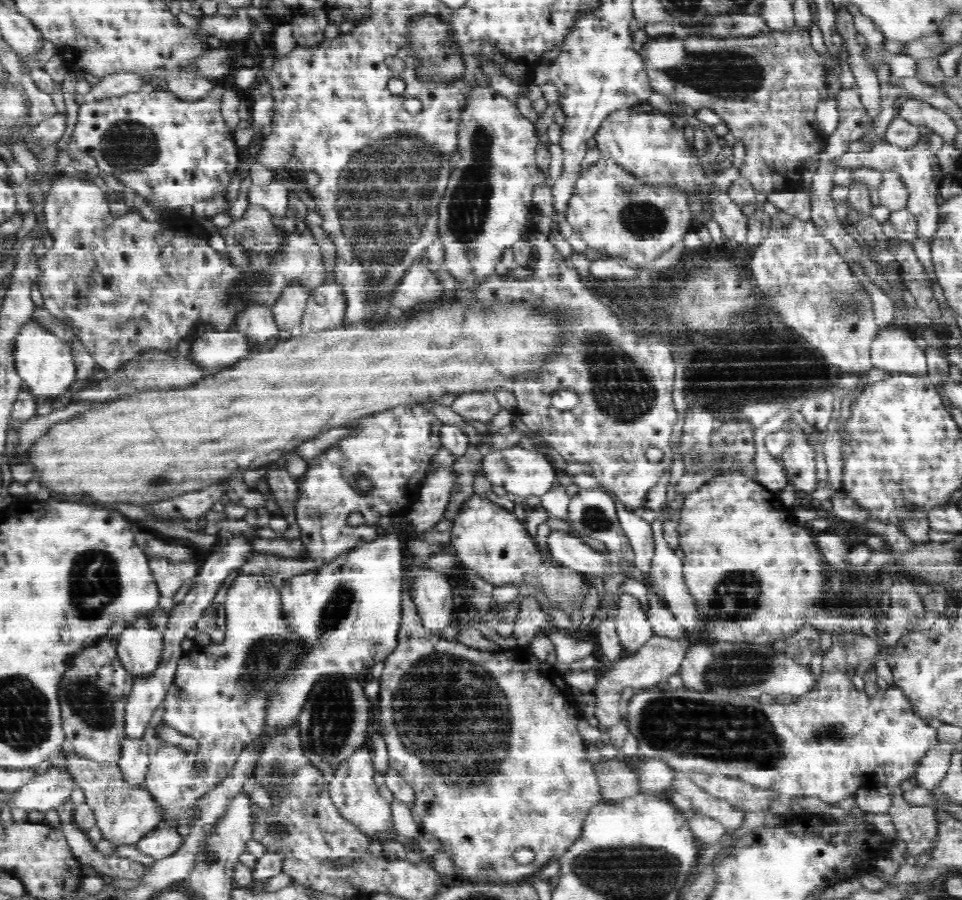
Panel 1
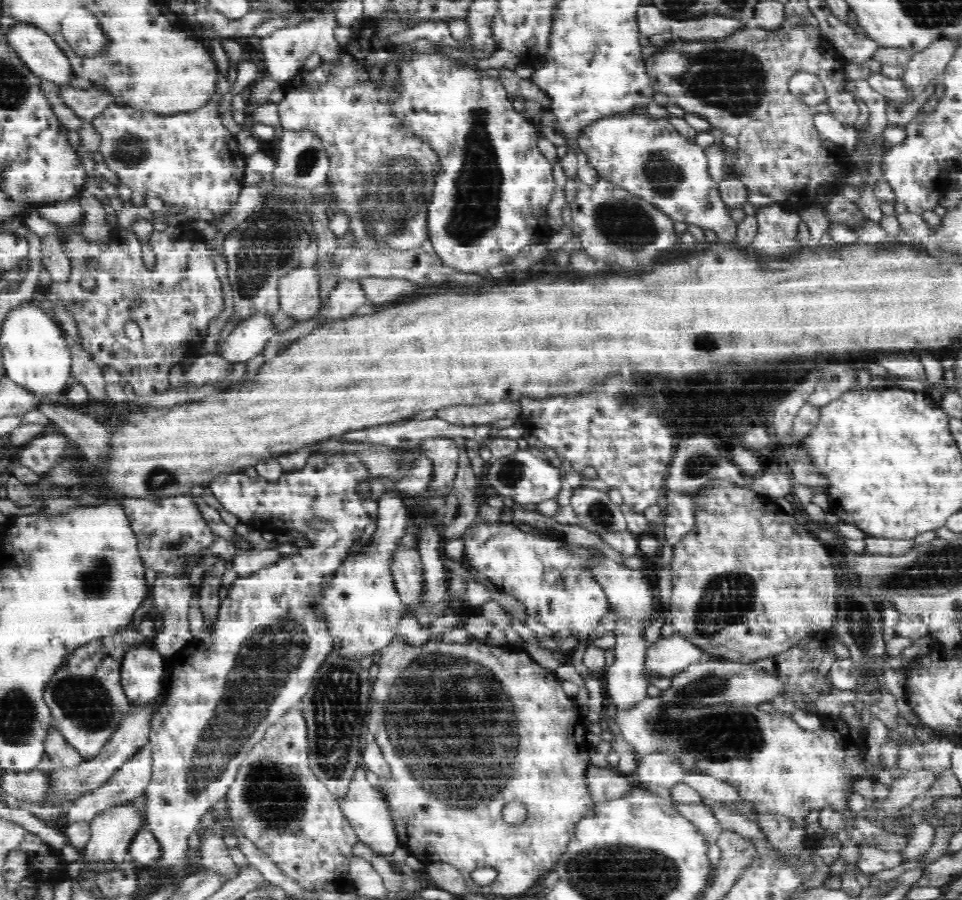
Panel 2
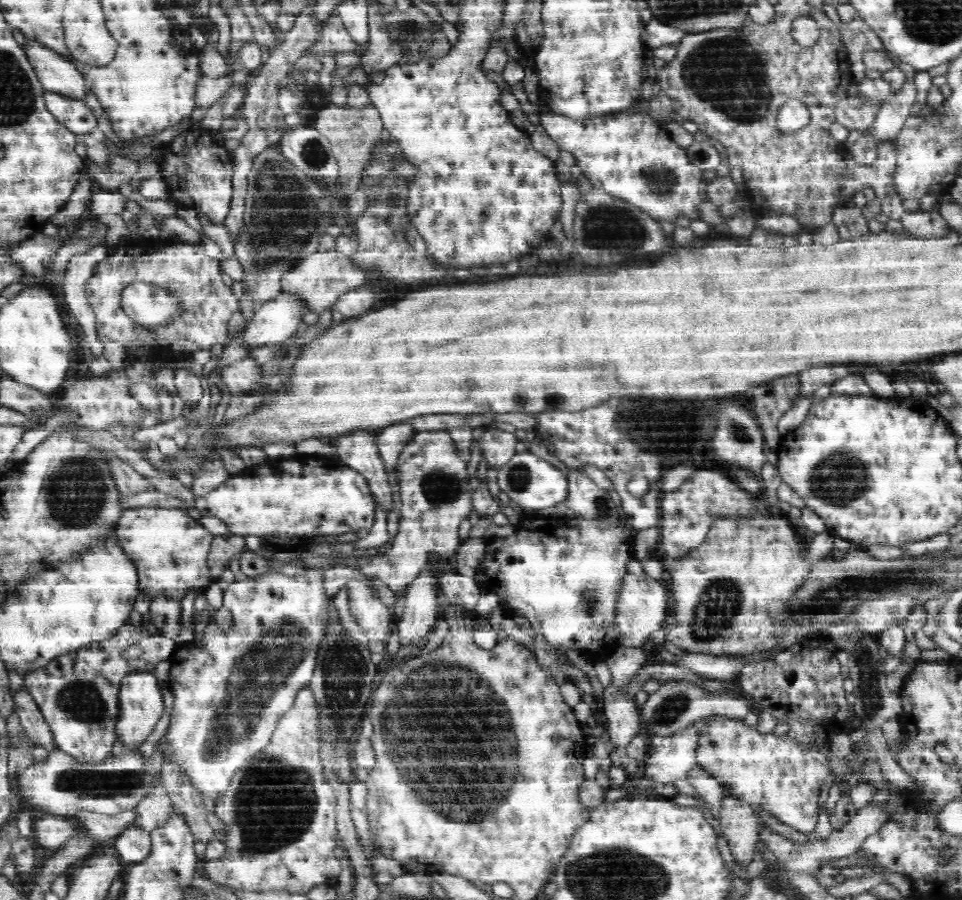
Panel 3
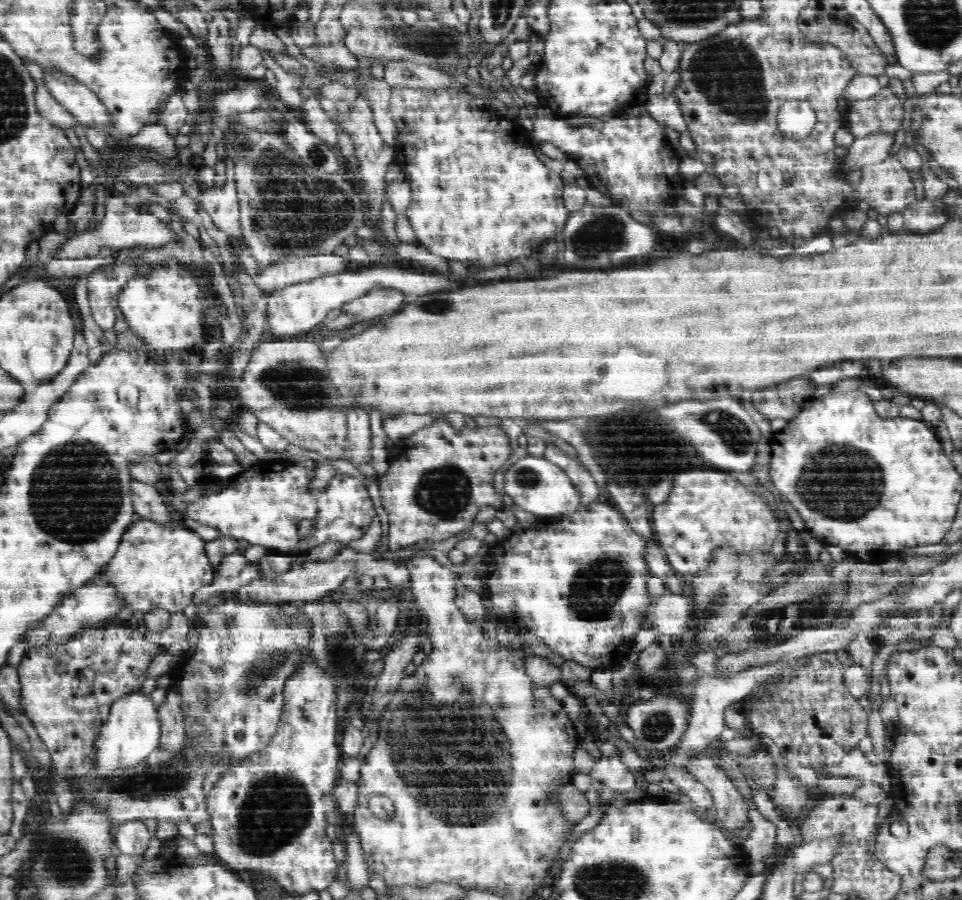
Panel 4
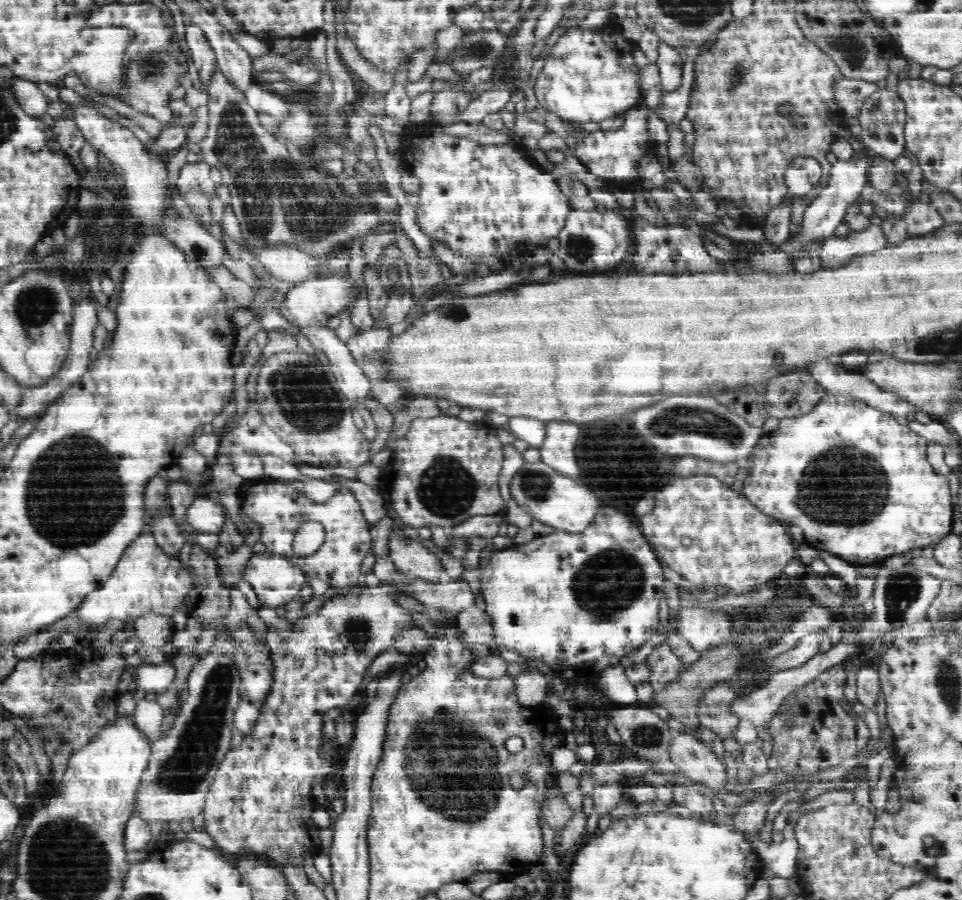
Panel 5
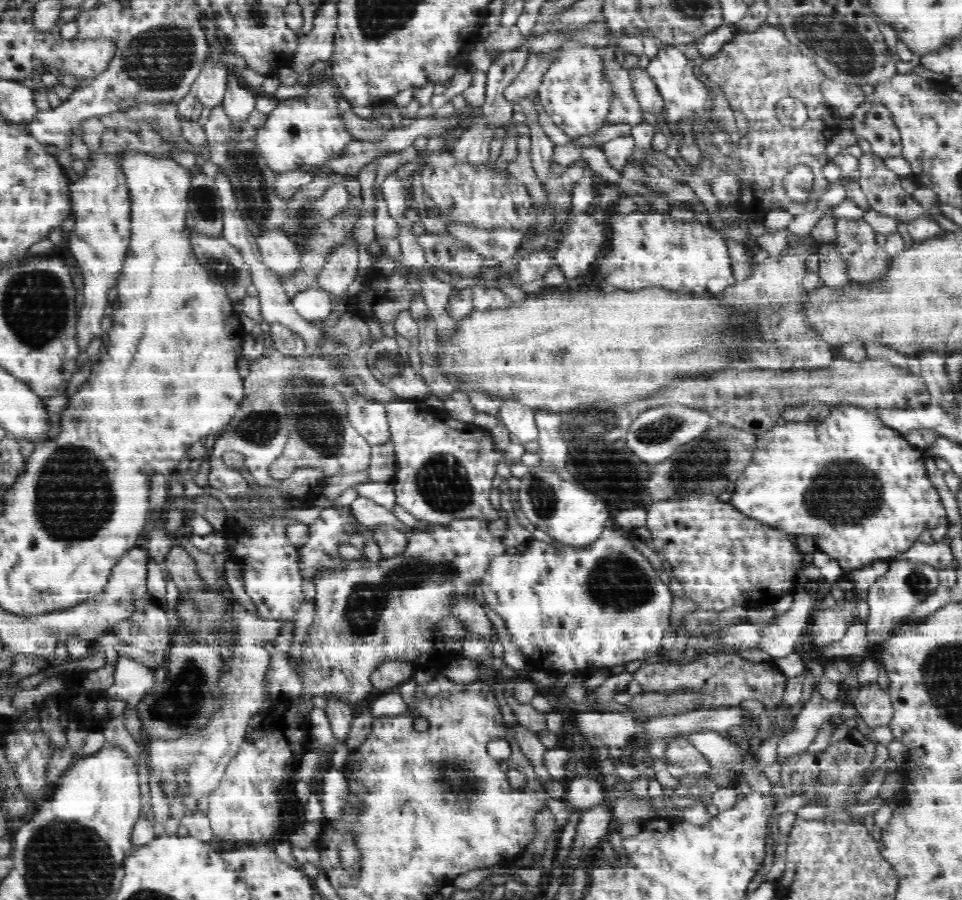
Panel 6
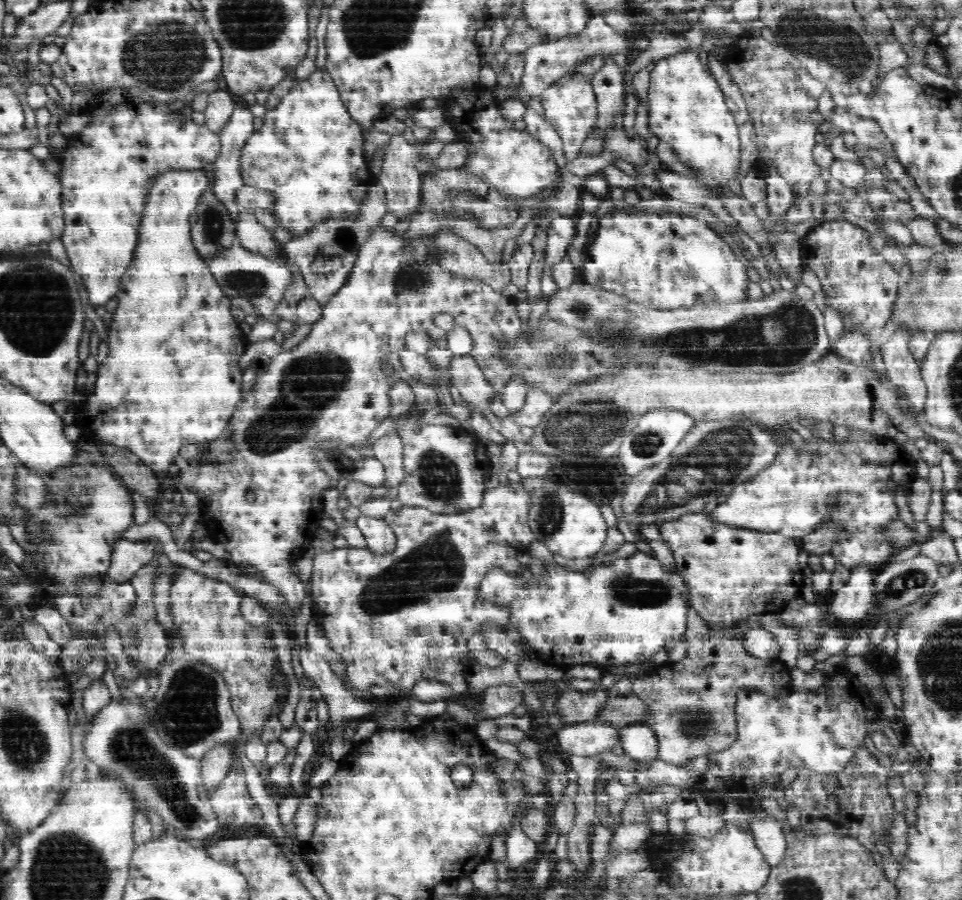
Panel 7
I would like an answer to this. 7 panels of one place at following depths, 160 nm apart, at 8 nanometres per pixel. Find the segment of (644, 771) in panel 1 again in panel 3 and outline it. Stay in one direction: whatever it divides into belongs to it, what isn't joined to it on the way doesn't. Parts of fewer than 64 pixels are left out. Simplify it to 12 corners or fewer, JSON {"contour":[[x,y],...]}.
{"contour":[[692,732],[657,740],[643,763],[646,777],[662,784],[686,780],[698,767]]}

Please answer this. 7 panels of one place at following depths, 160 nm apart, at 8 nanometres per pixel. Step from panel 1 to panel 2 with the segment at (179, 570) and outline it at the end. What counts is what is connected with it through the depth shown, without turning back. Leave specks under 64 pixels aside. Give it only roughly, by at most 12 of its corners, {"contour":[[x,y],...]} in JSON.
{"contour":[[157,573],[153,602],[163,620],[155,648],[167,659],[192,645],[190,576]]}

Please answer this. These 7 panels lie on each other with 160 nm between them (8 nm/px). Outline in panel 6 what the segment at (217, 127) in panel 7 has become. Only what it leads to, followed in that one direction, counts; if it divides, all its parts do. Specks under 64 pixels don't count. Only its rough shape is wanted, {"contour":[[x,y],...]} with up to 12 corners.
{"contour":[[208,56],[190,93],[206,108],[224,100],[227,67]]}

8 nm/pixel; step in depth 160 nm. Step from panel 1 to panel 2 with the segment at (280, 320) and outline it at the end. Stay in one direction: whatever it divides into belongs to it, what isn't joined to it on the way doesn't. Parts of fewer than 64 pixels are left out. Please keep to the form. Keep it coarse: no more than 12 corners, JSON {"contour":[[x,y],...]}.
{"contour":[[315,266],[279,280],[281,317],[299,322],[322,307]]}

